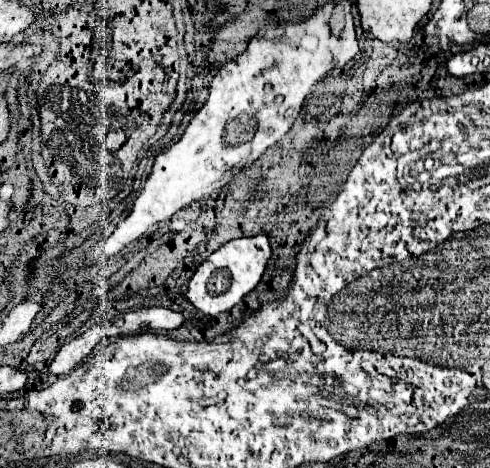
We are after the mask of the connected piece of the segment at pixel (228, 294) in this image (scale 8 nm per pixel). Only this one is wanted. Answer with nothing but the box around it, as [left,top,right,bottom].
[187,234,271,316]

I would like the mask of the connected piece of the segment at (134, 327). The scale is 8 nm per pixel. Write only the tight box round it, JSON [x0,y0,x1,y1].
[127,306,185,334]

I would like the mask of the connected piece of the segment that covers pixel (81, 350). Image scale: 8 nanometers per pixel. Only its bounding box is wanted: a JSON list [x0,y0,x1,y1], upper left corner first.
[49,322,121,376]

